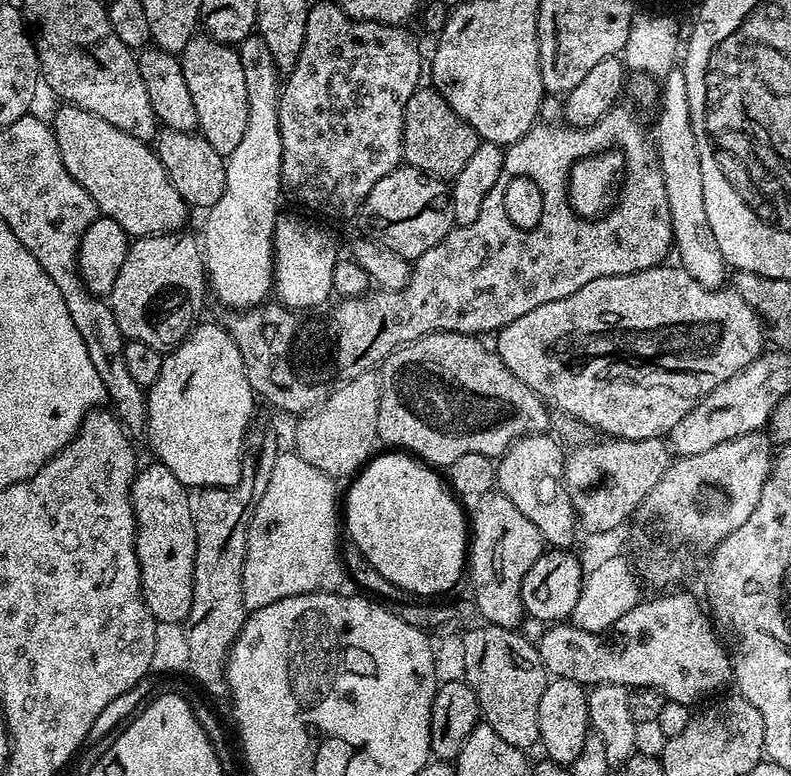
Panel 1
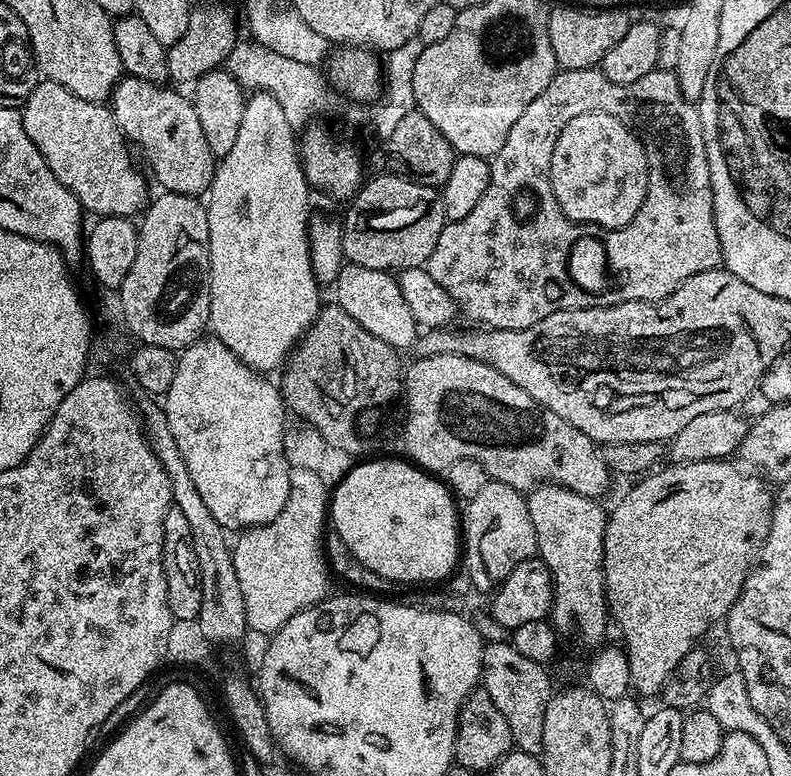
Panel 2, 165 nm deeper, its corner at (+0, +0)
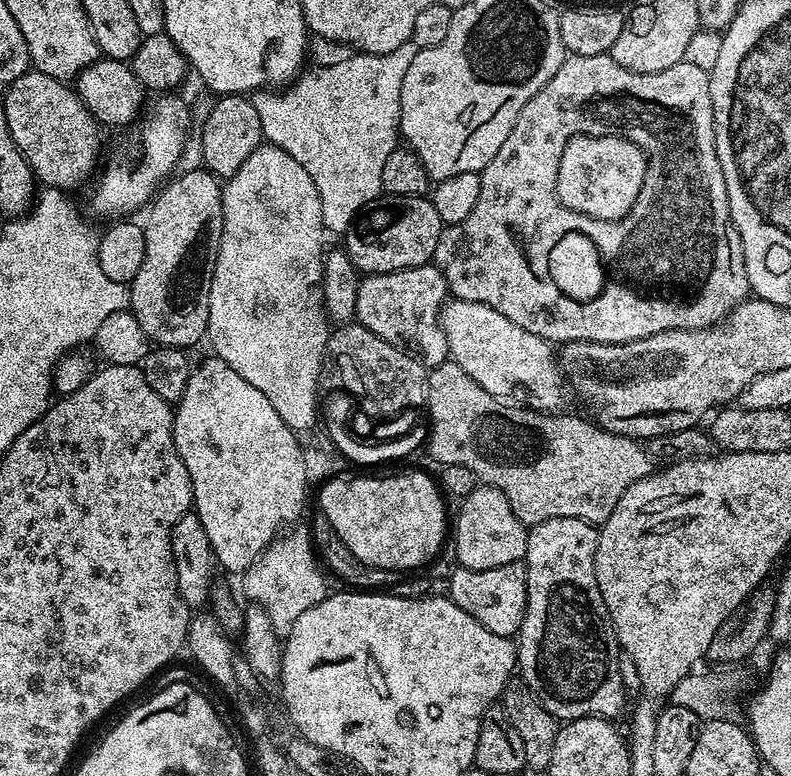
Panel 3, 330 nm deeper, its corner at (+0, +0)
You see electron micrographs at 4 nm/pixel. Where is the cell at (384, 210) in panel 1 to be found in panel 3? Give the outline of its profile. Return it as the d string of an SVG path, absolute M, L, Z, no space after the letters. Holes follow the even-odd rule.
M385 195L356 216L343 237L343 247L356 269L364 274L417 268L435 257L441 227L438 210L434 210L431 199Z

